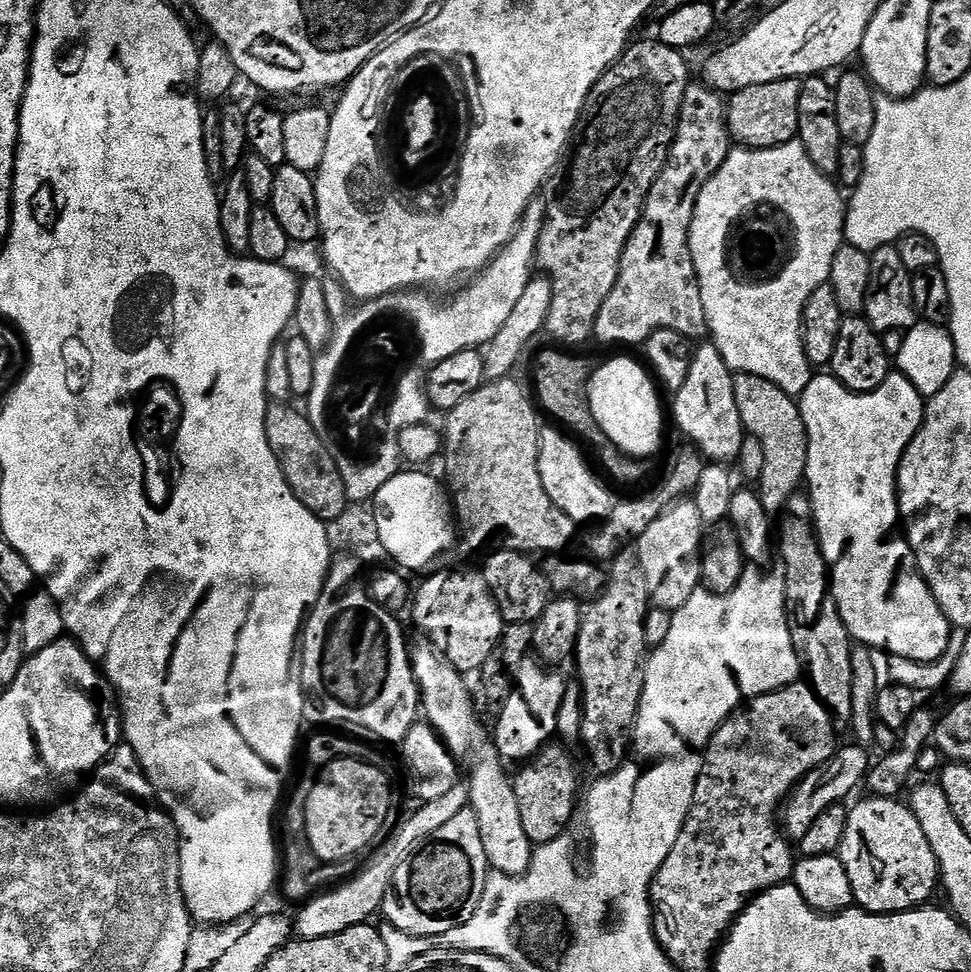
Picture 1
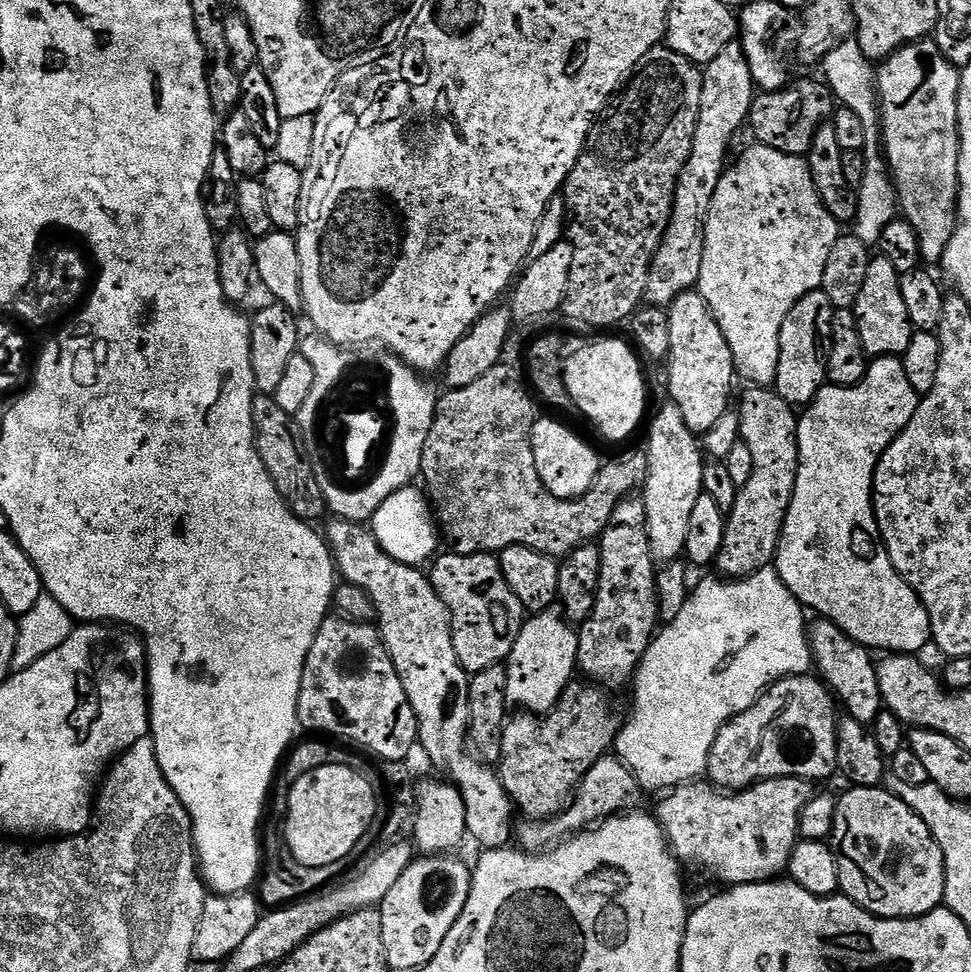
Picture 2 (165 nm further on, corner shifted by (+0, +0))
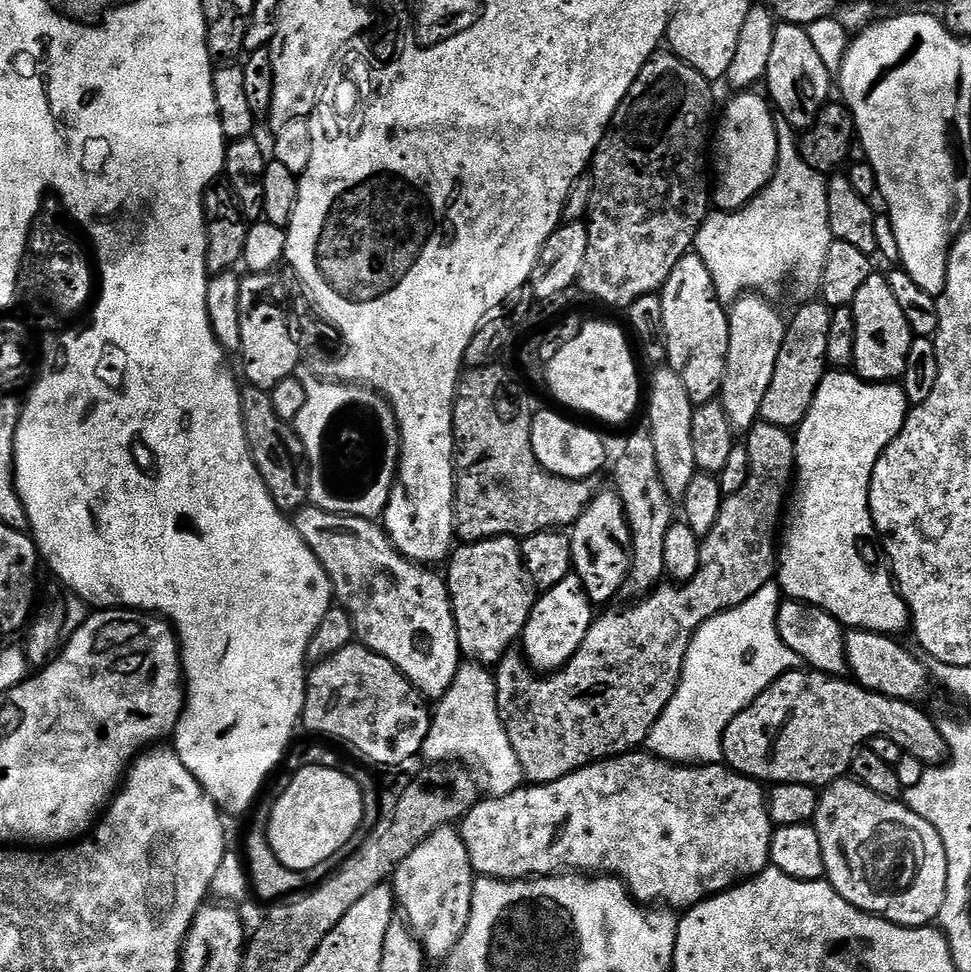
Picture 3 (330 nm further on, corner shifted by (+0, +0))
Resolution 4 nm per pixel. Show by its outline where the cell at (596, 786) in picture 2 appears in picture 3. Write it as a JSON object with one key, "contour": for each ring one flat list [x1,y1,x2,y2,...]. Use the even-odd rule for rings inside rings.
{"contour":[[633,750,623,756,609,756,606,760,597,760,595,764,587,764,577,772,571,772,566,778,558,778,558,782,549,784,532,784,522,786,517,792,499,798,482,798,469,810,459,825,460,837,464,840,466,850,470,854,473,873,489,876,495,880,526,880,529,877,550,876,560,874,565,869,576,874,603,874,622,878,632,893,633,900,645,905,664,905,672,910,687,910,695,904,701,904,710,896,727,892,737,884,752,879,759,872,769,867,772,859,772,833,774,825,768,813,768,797,766,788,759,780,751,776,743,776,732,768,719,764,702,764,685,766,680,762,661,760,644,750]]}

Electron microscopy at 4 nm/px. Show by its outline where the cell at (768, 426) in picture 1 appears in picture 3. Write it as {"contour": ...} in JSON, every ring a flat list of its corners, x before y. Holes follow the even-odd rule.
{"contour":[[757,422,751,428,751,430,747,432,746,443,748,445,748,453,750,454,750,478,746,478,746,486,742,486,742,490,738,490,738,494,724,497,724,505,722,506,722,510,718,514,718,522,714,526,714,530,710,530,710,534,701,539,700,565,698,566,698,572,694,574,694,578,690,578,689,580,680,583,676,582,661,583,659,586,653,588,649,595,637,599,635,602,632,602,632,605,630,605,629,608,620,608,617,610,617,612,606,613,605,616,597,615,595,619,593,619,592,625,590,626,590,630,586,634,584,644,574,654,574,658,570,658,570,662,564,665,564,667,561,668,560,671,558,672,553,672,551,674,538,674,536,669,533,668,532,665,528,663,527,659,525,659,525,657,521,655,519,651,516,650,510,650,503,658,501,658,499,664,495,665,494,675,496,677,496,701,498,702,498,714,500,715,500,717,502,718,502,722,506,726,506,734,510,738,510,746,514,746,514,754,518,754,518,762,520,763,520,765,522,766,522,770,524,771,525,781,531,782,532,784,549,784,550,782,558,782,558,778,566,778,571,774,571,772,577,772,579,768,584,768,587,766,587,764,595,764,597,760,606,760,608,759,609,756,623,756,624,753,626,752,639,749,641,745,643,745,645,741,647,741,648,735,650,734,650,730,654,726,654,722,658,722,658,718,662,714,662,710,666,710,666,706,670,702,670,698,674,698,674,694,676,693,676,687,680,685,680,675,682,674,682,666,684,665,684,656,688,652,690,642,694,638,694,634,697,632,697,630,701,626,703,626,707,620,717,616,719,612,724,612,727,610,727,608,733,608,734,606,742,606,742,602,746,602,746,598,750,598,754,594,758,594,758,590,762,590,762,586,766,586,767,584,773,583,774,577,777,575,778,572,778,529,781,527,782,524,782,516,780,520,780,507,782,507,784,504,784,495,786,495,787,492,789,495,790,485,793,483,794,480,794,469,796,466,796,442,793,433,789,431,789,429,779,428,778,426,772,426,770,424,765,424,763,422]]}

